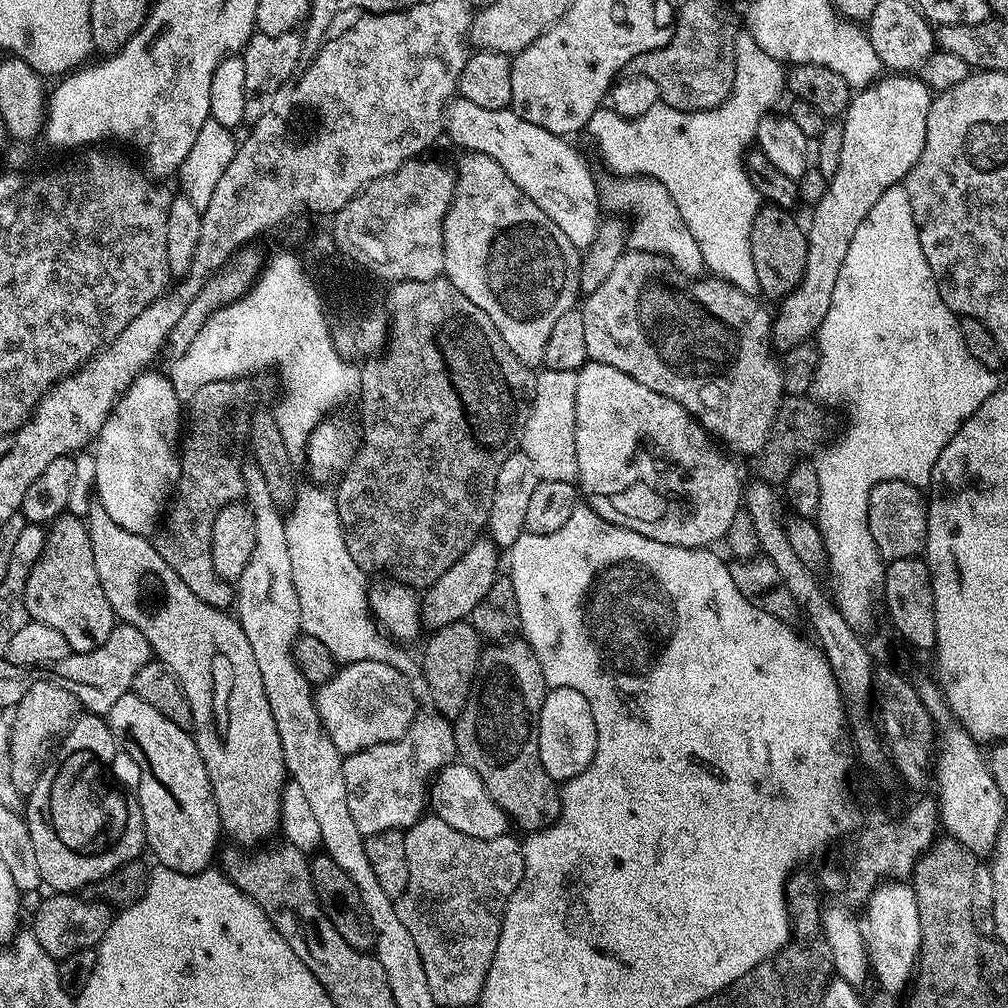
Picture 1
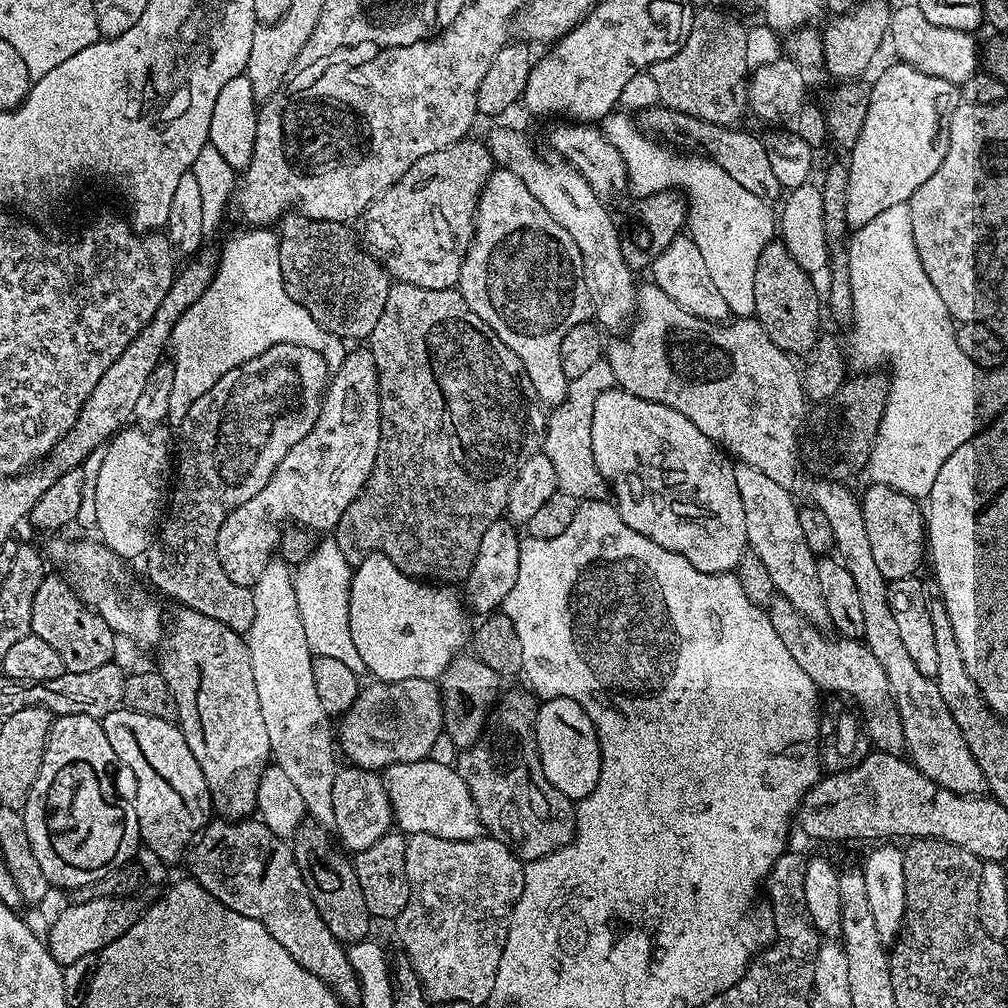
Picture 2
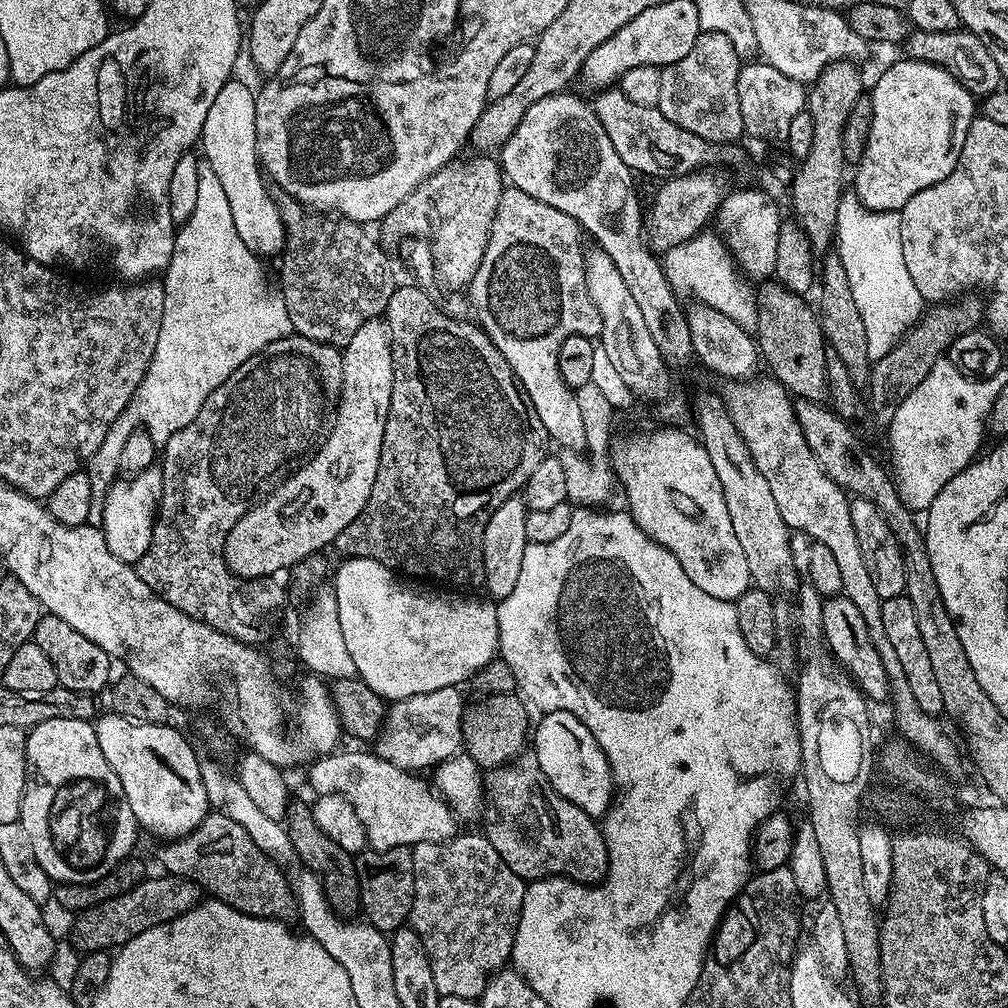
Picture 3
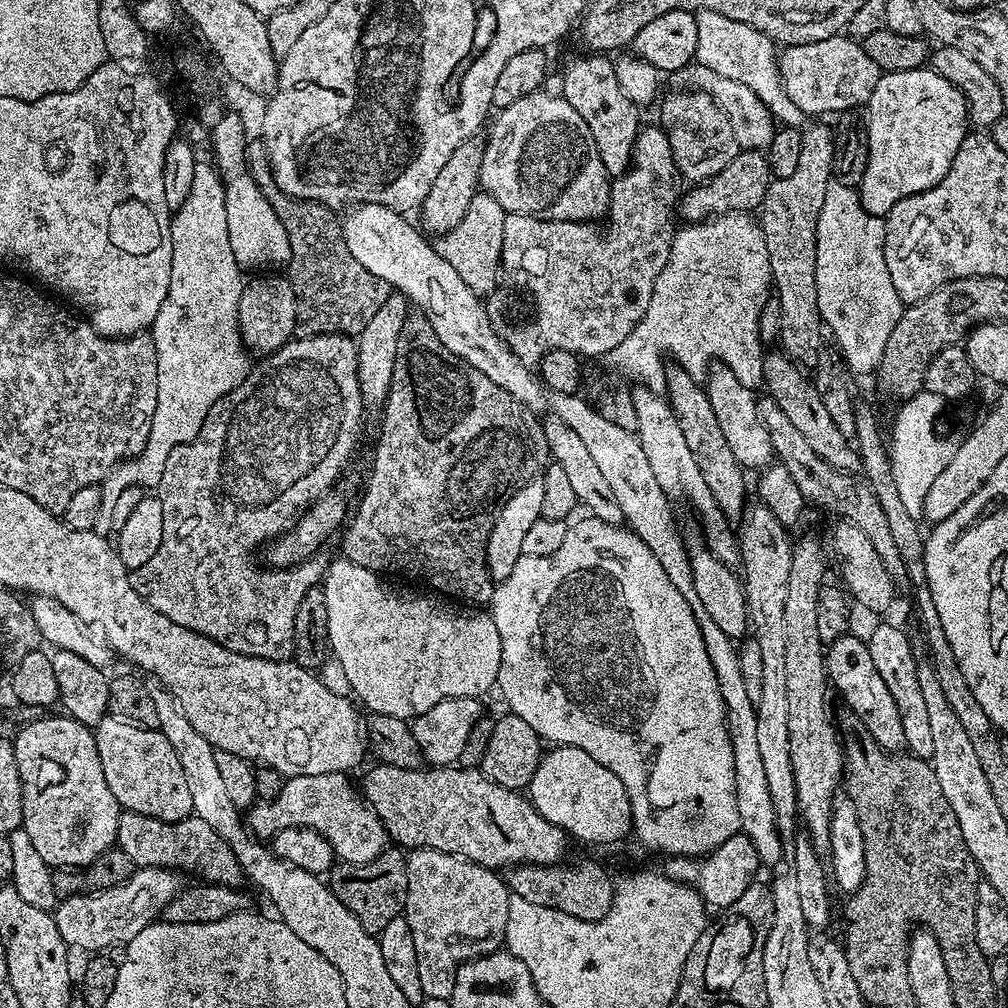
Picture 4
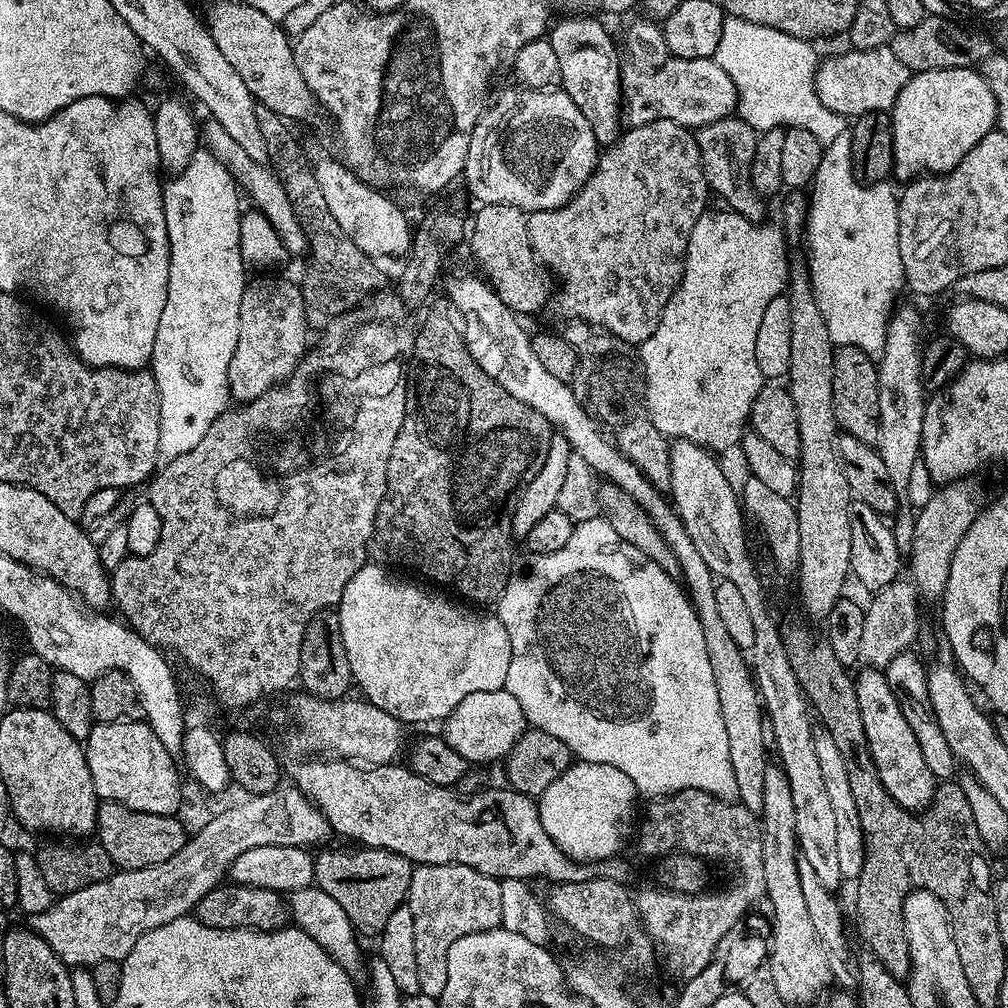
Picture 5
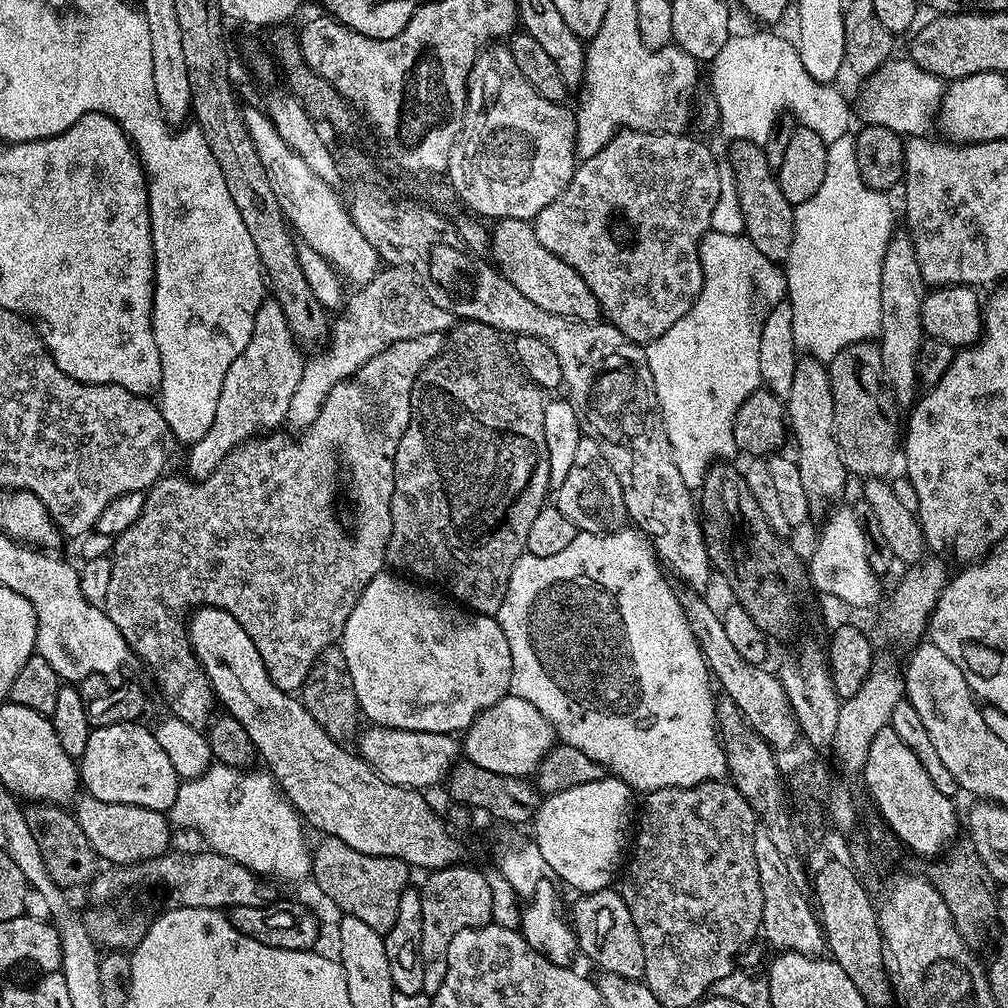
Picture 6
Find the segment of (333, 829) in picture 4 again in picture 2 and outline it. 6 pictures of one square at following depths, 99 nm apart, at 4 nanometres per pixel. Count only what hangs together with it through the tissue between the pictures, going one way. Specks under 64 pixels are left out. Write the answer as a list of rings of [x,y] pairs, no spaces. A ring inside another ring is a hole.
[[[425,758],[409,764],[390,764],[386,769],[386,787],[392,803],[394,824],[399,831],[405,834],[434,834],[451,840],[480,839],[482,825],[478,806],[466,782],[462,782],[451,763],[439,764],[436,758]]]

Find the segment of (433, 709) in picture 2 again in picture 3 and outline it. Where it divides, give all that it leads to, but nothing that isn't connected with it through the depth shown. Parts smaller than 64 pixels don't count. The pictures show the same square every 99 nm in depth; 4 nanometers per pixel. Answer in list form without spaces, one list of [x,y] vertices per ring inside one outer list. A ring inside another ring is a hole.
[[[459,687],[430,690],[430,694],[389,703],[384,726],[374,741],[375,755],[405,770],[432,770],[443,760],[452,759],[462,748],[460,731],[466,700],[460,697],[460,691]]]

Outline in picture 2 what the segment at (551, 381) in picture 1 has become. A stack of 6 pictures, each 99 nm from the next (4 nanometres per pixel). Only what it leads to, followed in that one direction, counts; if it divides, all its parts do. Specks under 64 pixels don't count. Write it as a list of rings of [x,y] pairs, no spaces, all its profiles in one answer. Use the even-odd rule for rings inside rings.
[[[601,358],[582,374],[582,378],[568,381],[568,393],[564,401],[555,405],[547,417],[542,433],[542,455],[550,458],[554,466],[556,487],[559,491],[570,494],[578,502],[602,500],[606,496],[606,485],[598,466],[594,462],[594,450],[590,446],[590,422],[592,407],[600,392],[616,384],[607,359]]]

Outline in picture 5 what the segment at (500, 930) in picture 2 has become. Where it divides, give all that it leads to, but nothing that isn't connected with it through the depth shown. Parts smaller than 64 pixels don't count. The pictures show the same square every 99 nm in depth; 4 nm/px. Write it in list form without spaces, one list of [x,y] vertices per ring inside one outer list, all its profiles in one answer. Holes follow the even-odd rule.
[[[418,864],[412,869],[406,906],[410,914],[414,914],[414,962],[418,962],[420,995],[438,998],[446,986],[446,958],[450,946],[466,934],[501,927],[502,890],[500,881],[486,874],[478,874],[478,870],[461,864]]]

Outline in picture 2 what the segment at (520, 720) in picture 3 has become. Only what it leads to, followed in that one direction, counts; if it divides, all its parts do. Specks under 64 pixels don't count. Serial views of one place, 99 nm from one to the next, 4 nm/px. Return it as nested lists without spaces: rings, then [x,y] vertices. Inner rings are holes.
[[[461,654],[452,659],[450,666],[446,666],[446,670],[438,677],[438,683],[440,685],[440,701],[444,707],[443,735],[456,747],[456,750],[466,749],[484,735],[486,725],[490,720],[490,709],[502,692],[502,687],[500,688],[502,677],[475,654]]]

